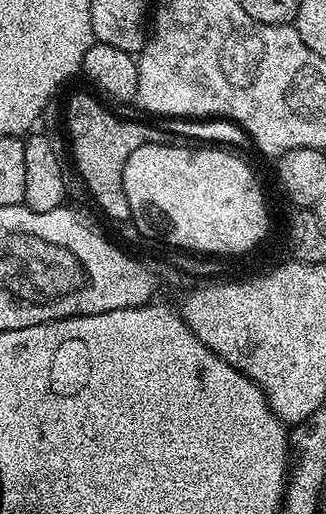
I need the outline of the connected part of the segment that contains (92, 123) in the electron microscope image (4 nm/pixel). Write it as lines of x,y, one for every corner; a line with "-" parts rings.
77,92
65,104
65,128
69,131
69,148
73,151
73,164
81,175
93,200
113,220
130,219
127,190
123,190
123,166
127,158
144,144
160,144
166,139
165,132
153,124
140,124
137,120
124,120
108,112
96,95

